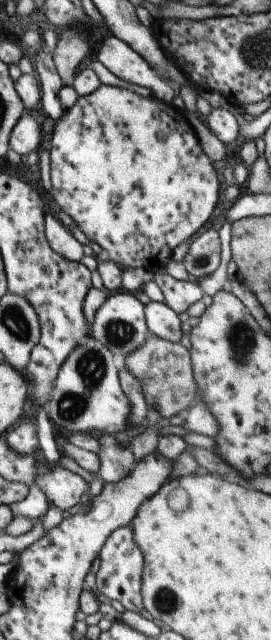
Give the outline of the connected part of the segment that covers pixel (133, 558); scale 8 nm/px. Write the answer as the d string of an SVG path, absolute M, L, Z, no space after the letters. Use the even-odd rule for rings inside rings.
M125 525L109 537L103 551L99 553L100 567L96 573L97 591L109 600L121 602L126 610L140 613L144 607L142 595L142 577L145 569L145 555L135 541L135 531L132 525Z

